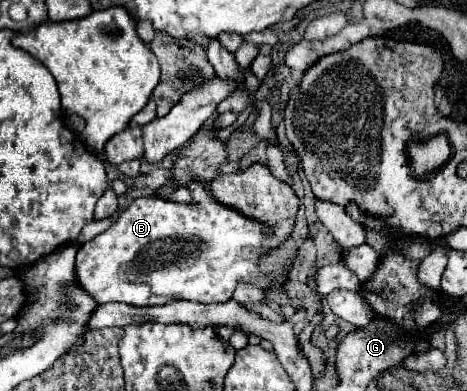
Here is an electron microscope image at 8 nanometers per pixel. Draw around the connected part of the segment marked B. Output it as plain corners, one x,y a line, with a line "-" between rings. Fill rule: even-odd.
193,185
193,189
189,189
193,201
191,203
171,203
171,201
159,201
159,197
143,197
143,199
135,199
123,213
121,217
103,233
99,233
95,239
87,241
81,245
81,249
77,251
77,277
79,283
83,285
83,289
95,297
95,301
101,303
109,303
109,301
123,301
129,305
137,305
137,307
145,307
145,305
167,305
179,299
189,299
189,301
199,301
199,303
225,303
231,299
233,291
237,289
239,283
247,283
259,289
269,289
269,287
281,287
287,281
289,269
279,269
273,273
261,271
259,261
265,257
265,249
263,249
263,241
273,237
273,229
269,229
267,225
261,225
261,221
253,221
253,217
243,217
243,213
237,213
237,209
229,209
227,205
221,205
203,185

